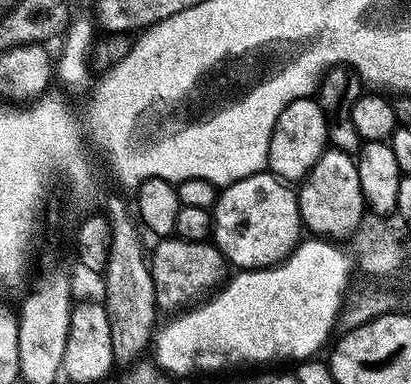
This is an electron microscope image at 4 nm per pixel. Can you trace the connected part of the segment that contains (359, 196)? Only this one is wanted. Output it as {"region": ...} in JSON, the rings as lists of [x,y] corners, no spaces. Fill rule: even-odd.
{"region":[[[331,147],[322,153],[322,157],[316,162],[316,166],[312,166],[312,170],[307,174],[306,179],[301,181],[297,193],[303,225],[309,231],[310,228],[314,231],[311,233],[319,234],[324,238],[338,238],[334,236],[344,236],[348,232],[350,232],[349,234],[355,233],[363,221],[364,213],[367,211],[366,199],[360,190],[360,174],[355,157],[351,153],[342,152],[335,147]]]}

